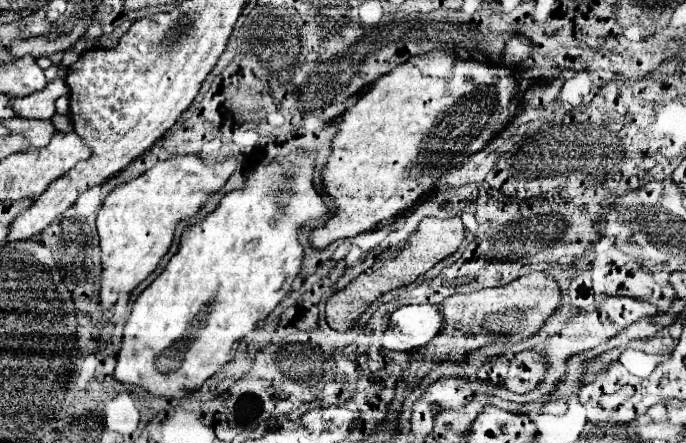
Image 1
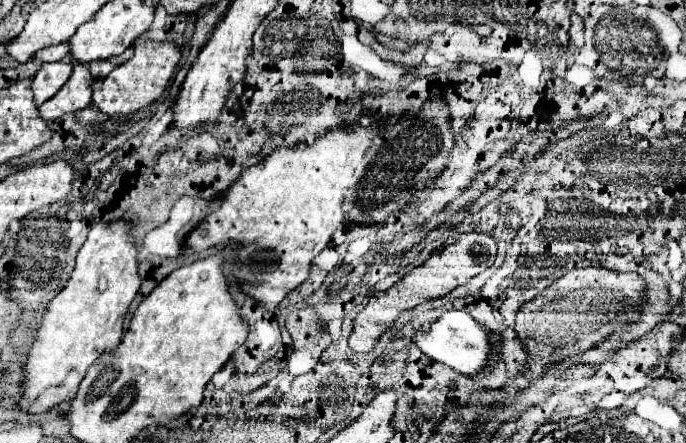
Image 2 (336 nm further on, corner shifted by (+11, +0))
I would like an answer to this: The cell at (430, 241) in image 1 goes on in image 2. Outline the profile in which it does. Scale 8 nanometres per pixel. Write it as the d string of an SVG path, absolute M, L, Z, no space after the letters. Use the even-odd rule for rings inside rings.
M459 234L459 240L449 242L441 252L435 252L429 256L429 260L423 266L413 268L399 284L389 288L387 292L373 294L369 304L363 308L363 312L355 318L355 328L349 338L349 346L355 352L371 352L387 330L393 328L395 320L405 312L415 308L417 304L423 304L431 298L443 298L451 294L457 286L467 284L471 278L485 272L489 266L493 266L497 256L497 242L491 238L491 234Z

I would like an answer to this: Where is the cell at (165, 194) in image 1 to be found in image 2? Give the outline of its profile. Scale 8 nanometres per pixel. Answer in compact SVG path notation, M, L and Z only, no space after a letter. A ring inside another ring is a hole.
M123 220L115 224L95 224L89 232L87 242L81 246L77 254L75 268L71 278L67 280L65 288L49 302L47 310L43 312L41 324L37 328L37 338L27 352L27 360L21 368L21 390L17 394L15 406L19 410L27 410L29 414L43 414L59 404L67 402L75 392L79 382L83 380L87 368L103 354L113 352L123 336L123 320L127 314L129 304L133 302L135 294L139 292L141 278L137 274L137 250L131 242L129 224Z

